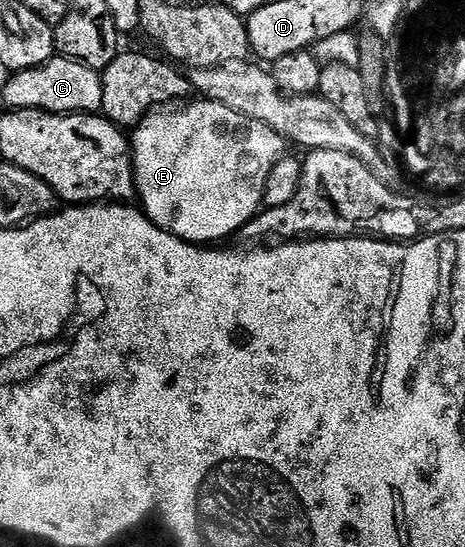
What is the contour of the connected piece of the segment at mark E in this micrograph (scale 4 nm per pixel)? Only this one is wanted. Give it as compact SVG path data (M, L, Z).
M193 99L188 103L182 104L180 107L158 108L156 111L147 114L132 130L131 148L133 150L133 177L137 180L136 196L139 198L139 201L141 197L142 203L140 202L140 204L143 206L144 213L146 213L160 229L184 241L192 241L194 243L221 243L224 242L221 241L224 237L229 237L232 233L234 233L234 235L240 234L241 229L248 221L257 216L265 200L267 175L271 175L271 167L275 167L275 163L286 152L285 145L287 146L287 141L270 122L269 126L265 121L257 121L261 119L258 119L256 116L250 115L245 111L240 113L241 111L240 108L232 105L224 105L222 101Z

